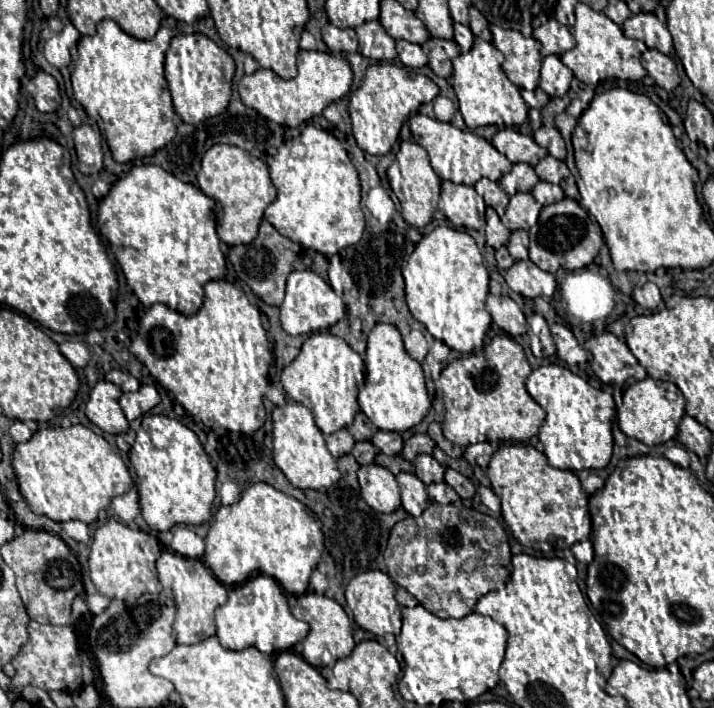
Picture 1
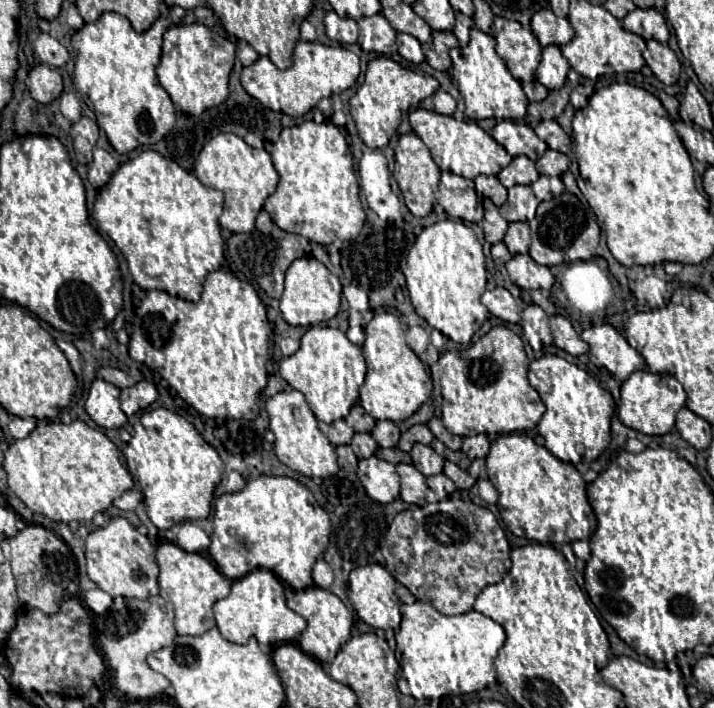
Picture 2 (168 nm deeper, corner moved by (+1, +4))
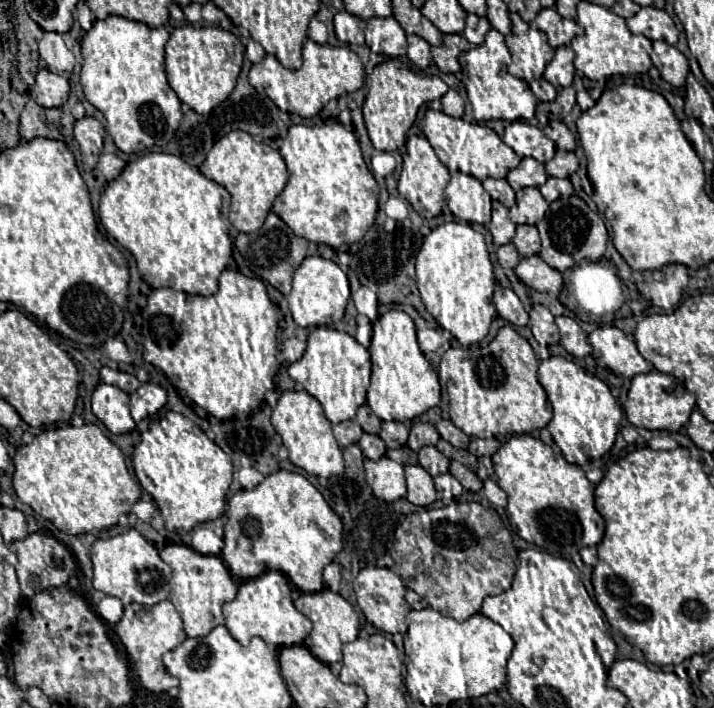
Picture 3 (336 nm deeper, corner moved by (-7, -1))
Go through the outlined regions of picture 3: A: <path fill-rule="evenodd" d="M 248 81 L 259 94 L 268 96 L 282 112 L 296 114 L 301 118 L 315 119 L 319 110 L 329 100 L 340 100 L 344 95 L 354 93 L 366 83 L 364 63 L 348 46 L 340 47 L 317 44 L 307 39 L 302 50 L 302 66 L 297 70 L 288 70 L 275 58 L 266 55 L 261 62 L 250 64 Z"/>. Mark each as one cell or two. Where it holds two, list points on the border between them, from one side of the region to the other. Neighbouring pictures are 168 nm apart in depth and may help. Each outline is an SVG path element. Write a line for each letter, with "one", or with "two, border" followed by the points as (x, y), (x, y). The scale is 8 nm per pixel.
A: one

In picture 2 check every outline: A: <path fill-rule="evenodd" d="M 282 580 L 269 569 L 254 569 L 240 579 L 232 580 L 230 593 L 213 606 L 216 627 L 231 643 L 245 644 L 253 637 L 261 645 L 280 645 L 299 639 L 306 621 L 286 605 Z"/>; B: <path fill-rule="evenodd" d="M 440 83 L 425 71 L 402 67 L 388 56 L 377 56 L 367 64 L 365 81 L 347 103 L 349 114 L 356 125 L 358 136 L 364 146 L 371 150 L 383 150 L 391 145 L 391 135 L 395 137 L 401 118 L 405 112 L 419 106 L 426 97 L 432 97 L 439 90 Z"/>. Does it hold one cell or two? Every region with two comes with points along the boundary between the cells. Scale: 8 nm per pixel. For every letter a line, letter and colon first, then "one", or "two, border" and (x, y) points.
A: one
B: one

